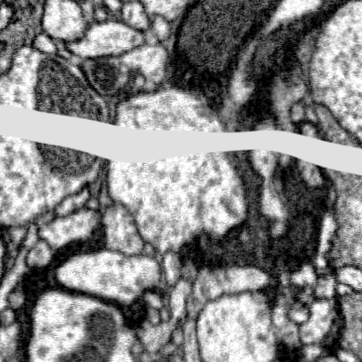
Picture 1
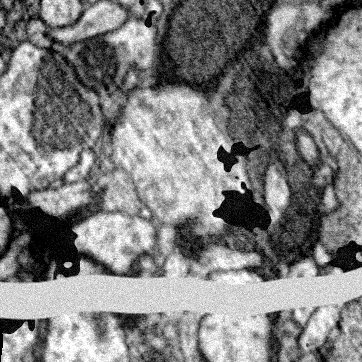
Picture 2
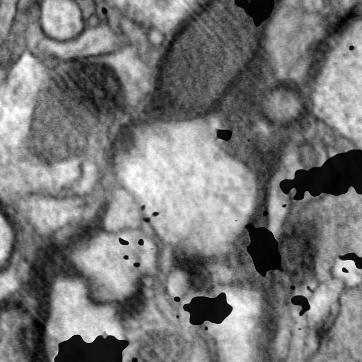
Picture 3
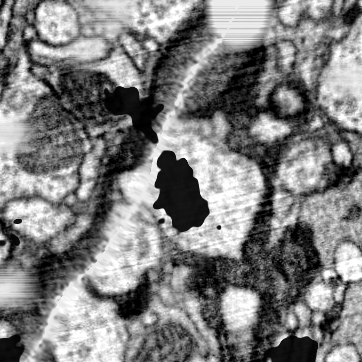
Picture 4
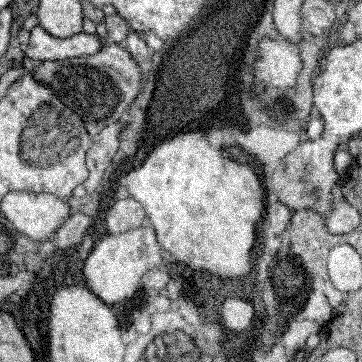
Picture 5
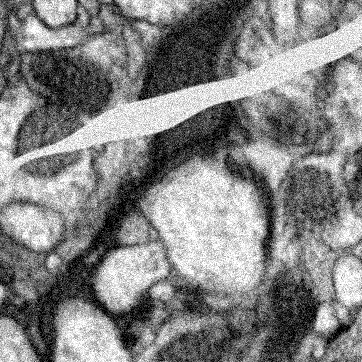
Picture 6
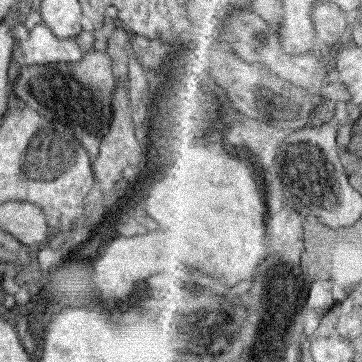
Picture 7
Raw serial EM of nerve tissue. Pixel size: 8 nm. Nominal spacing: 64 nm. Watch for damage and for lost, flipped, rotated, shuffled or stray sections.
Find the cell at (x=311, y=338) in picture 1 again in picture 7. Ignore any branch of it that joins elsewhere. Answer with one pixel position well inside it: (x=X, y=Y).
(x=320, y=293)

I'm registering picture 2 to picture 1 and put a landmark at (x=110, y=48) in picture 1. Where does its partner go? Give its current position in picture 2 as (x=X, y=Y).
(x=104, y=27)

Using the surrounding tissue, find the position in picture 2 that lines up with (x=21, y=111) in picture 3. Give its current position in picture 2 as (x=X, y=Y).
(x=20, y=104)

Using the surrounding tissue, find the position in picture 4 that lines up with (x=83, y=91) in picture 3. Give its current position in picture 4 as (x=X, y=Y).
(x=79, y=98)

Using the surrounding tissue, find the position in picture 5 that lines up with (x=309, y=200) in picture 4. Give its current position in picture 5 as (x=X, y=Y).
(x=305, y=207)

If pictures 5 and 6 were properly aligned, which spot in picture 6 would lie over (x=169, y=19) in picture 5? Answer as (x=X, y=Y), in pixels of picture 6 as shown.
(x=163, y=6)

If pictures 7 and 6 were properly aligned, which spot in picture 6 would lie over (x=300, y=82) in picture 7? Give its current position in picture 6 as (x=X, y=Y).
(x=304, y=103)

